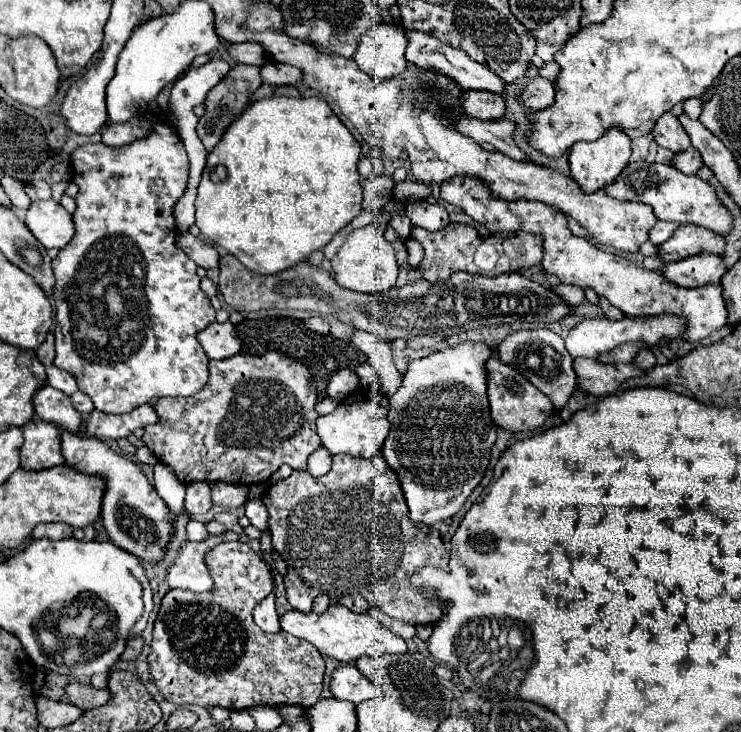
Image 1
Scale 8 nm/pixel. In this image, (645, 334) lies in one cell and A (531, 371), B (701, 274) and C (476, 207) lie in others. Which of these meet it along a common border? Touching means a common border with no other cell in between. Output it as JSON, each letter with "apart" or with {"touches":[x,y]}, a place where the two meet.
{"A":{"touches":[567,349]},"B":"apart","C":{"touches":[663,313]}}

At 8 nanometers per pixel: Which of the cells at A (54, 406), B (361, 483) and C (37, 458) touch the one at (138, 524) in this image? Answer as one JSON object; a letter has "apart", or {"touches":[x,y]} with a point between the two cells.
{"A":{"touches":[72,432]},"B":"apart","C":{"touches":[61,447]}}

